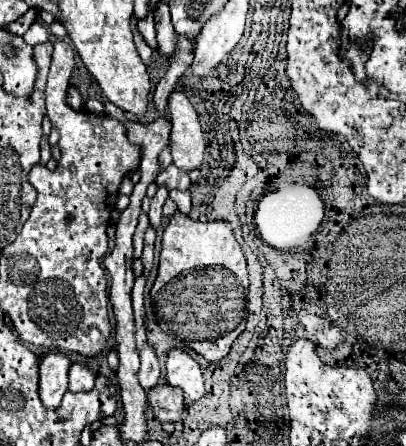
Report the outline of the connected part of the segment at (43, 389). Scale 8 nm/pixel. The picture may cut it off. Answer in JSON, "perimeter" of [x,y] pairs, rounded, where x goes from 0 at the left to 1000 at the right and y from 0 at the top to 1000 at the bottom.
{"perimeter":[[[118,791],[99,809],[99,899],[108,913],[148,913],[153,886],[167,877],[167,823],[177,809],[153,791]]]}

